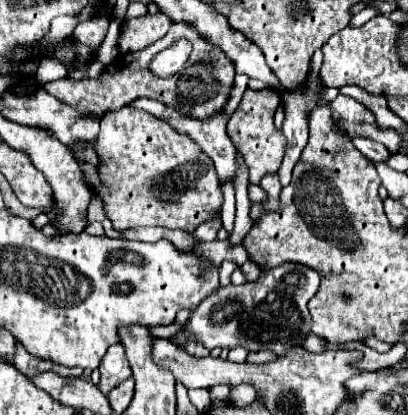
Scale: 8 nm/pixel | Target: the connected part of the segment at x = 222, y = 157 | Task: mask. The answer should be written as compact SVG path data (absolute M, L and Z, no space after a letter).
M236 75L236 77L234 77L232 91L230 91L230 97L228 97L228 103L224 105L224 109L222 109L220 113L214 113L214 115L208 117L208 119L192 119L192 117L186 117L186 115L182 115L180 111L176 111L174 107L166 107L164 103L152 101L152 99L136 99L136 101L132 103L132 107L144 109L146 113L150 113L150 115L154 115L154 117L160 117L160 119L164 119L164 121L170 121L176 131L184 131L184 133L190 135L194 141L198 141L198 145L202 147L202 151L206 151L206 155L214 161L220 183L226 183L226 181L234 181L236 169L238 169L238 163L236 163L236 149L234 149L230 137L226 135L226 123L228 123L230 115L234 113L234 109L238 107L240 99L242 99L242 93L246 91L246 85L248 85L248 88L252 89L252 87L254 87L254 81L259 80L250 79L248 82L246 75Z

